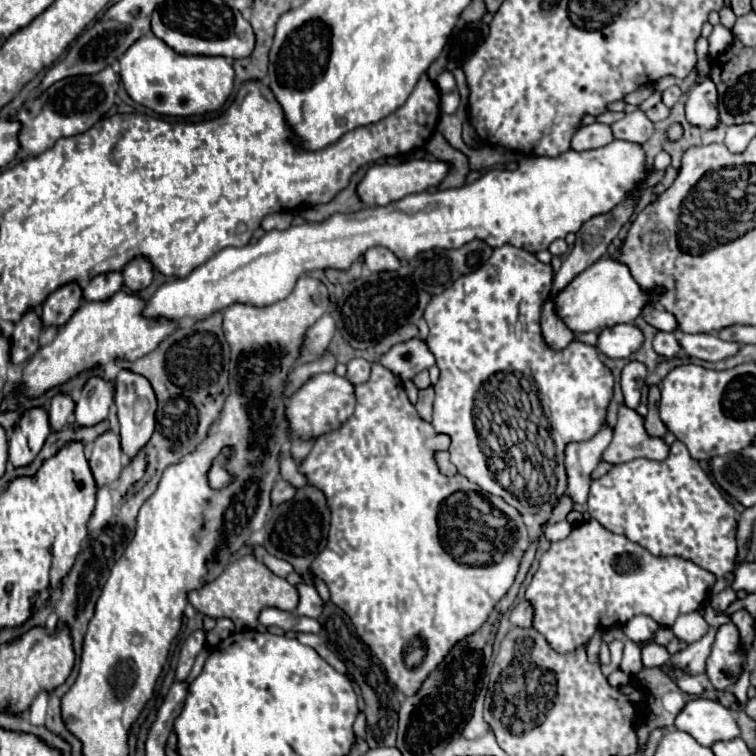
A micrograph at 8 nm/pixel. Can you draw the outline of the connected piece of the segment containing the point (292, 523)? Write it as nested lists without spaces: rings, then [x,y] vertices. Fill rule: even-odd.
[[[305,485],[297,489],[295,497],[287,503],[275,505],[265,523],[265,549],[267,553],[289,561],[299,575],[303,575],[311,561],[325,549],[327,533],[329,533],[329,505],[321,489],[313,485]]]

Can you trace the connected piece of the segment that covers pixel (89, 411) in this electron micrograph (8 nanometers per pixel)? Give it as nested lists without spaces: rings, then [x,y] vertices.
[[[89,377],[81,389],[81,397],[75,405],[75,425],[89,427],[95,425],[109,415],[109,407],[113,403],[115,385],[101,377]]]

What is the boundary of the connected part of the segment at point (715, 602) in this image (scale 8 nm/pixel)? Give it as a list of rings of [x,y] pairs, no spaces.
[[[727,587],[725,591],[717,593],[717,595],[711,599],[711,607],[713,607],[715,611],[723,611],[723,609],[727,609],[727,607],[729,607],[729,603],[733,603],[735,599],[737,599],[735,591],[733,591],[731,587]]]

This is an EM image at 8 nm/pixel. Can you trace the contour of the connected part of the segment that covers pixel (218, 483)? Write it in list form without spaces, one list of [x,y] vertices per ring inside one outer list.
[[[225,449],[225,451],[217,457],[215,465],[213,465],[211,471],[209,471],[209,485],[211,485],[213,489],[223,489],[223,487],[227,487],[227,485],[231,483],[231,475],[225,471],[225,461],[227,461],[227,457],[229,457],[229,451]]]

